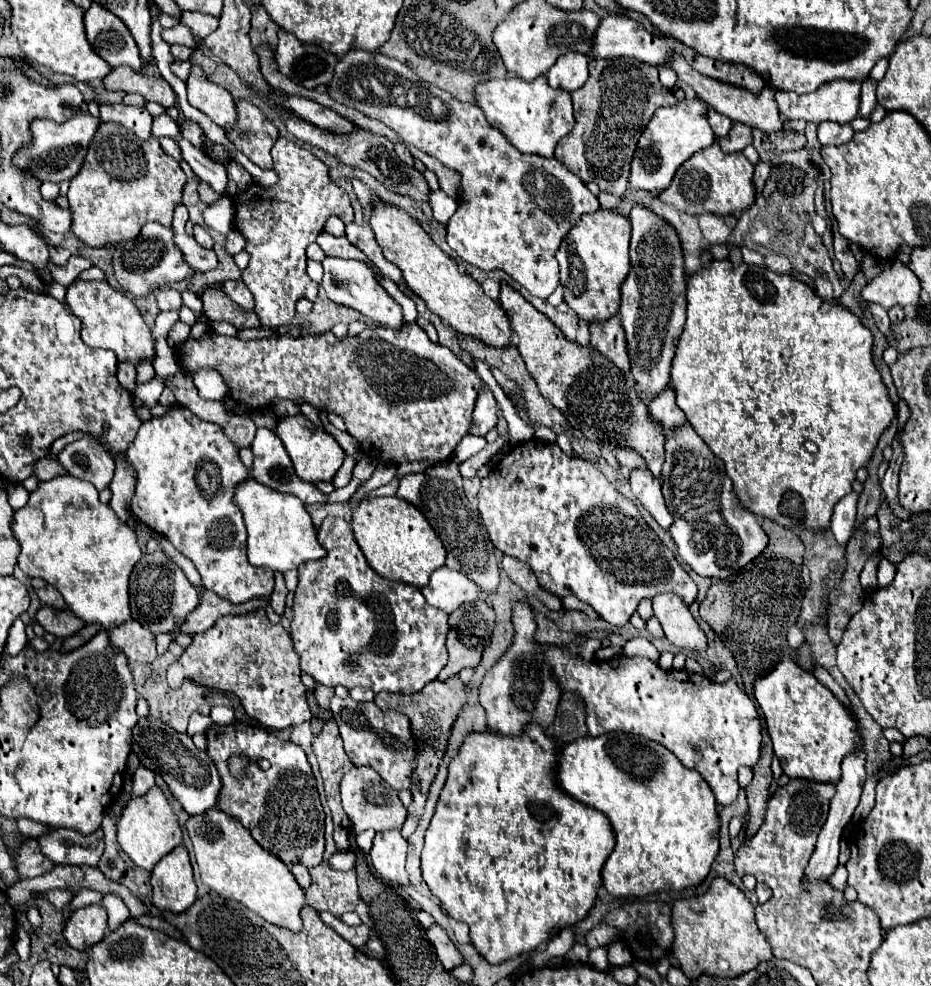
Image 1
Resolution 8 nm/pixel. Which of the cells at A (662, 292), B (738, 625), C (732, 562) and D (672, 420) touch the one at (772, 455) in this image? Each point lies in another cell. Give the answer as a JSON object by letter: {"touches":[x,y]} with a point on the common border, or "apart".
{"A":{"touches":[681,332]},"B":{"touches":[780,524]},"C":{"touches":[724,466]},"D":{"touches":[677,404]}}

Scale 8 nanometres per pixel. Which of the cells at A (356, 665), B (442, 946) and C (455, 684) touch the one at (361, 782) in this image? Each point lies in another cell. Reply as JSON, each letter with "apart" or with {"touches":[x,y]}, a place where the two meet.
{"A":"apart","B":"apart","C":{"touches":[405,818]}}

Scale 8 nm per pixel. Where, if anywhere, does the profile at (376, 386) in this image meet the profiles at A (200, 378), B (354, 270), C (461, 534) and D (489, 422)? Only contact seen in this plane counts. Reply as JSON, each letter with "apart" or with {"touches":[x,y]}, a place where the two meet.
{"A":{"touches":[217,373]},"B":{"touches":[390,327]},"C":{"touches":[442,461]},"D":{"touches":[473,410]}}

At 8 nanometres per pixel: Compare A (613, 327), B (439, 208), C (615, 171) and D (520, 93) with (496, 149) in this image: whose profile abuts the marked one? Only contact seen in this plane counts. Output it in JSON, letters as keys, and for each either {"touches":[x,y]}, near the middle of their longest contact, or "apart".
{"A":"apart","B":{"touches":[453,213]},"C":{"touches":[570,169]},"D":{"touches":[506,137]}}

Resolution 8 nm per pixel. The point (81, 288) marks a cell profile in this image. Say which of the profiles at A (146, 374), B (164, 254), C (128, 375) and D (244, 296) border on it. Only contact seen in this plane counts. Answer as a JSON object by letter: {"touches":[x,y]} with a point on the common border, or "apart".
{"A":{"touches":[143,360]},"B":{"touches":[130,296]},"C":{"touches":[127,361]},"D":"apart"}

